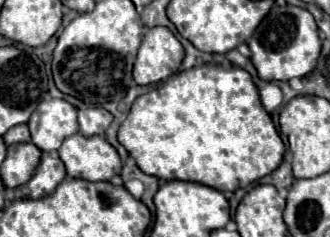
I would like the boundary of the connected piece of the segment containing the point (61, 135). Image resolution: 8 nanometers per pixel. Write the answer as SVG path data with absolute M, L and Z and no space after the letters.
M64 99L42 101L28 121L32 143L42 151L60 149L62 141L78 133L76 107Z

